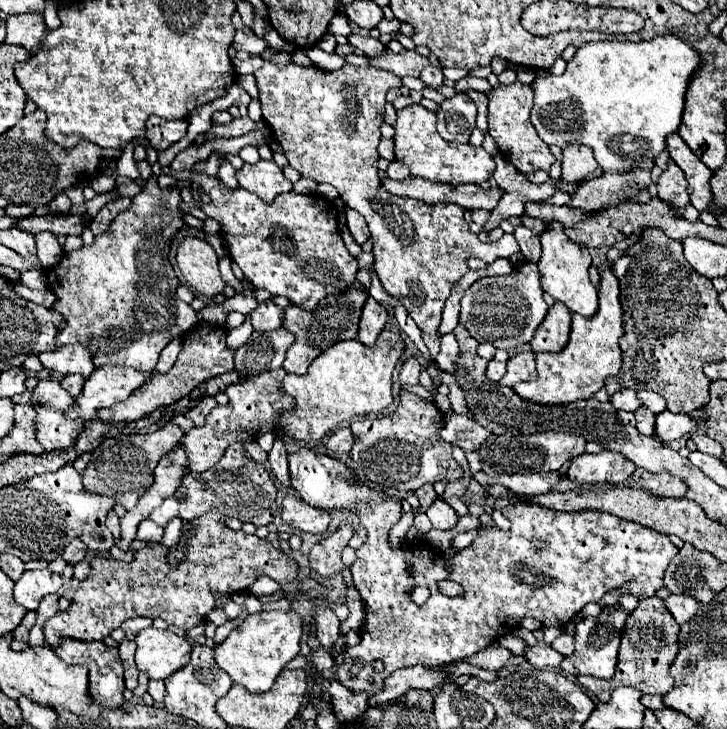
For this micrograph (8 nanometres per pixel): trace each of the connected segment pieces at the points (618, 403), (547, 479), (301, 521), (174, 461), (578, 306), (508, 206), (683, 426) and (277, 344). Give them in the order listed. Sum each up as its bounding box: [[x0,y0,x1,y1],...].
[[610,389,640,411],[474,471,566,495],[282,495,328,533],[118,447,188,551],[540,221,598,317],[478,153,560,243],[656,411,696,443],[234,327,294,377]]

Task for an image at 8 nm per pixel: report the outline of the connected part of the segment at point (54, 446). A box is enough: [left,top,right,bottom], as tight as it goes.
[32,379,84,451]

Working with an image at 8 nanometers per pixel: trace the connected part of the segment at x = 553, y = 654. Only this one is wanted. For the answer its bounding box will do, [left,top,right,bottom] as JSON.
[526,645,564,669]

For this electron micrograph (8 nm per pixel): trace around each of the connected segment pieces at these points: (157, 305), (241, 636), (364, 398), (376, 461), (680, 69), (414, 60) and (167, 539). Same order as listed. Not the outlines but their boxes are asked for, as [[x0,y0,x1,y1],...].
[[48,175,196,371],[214,611,302,693],[278,329,406,441],[350,389,464,491],[532,35,702,173],[370,51,430,77],[160,517,184,547]]

